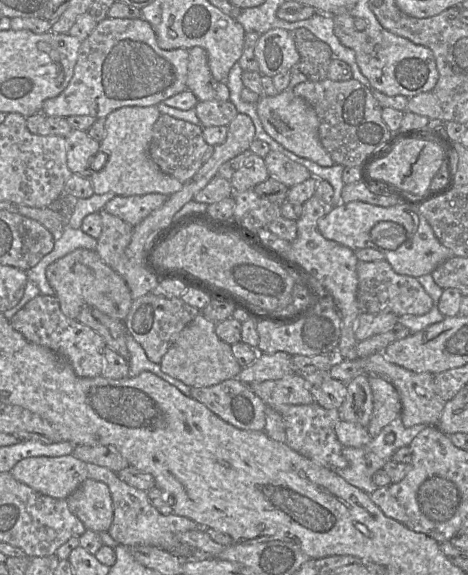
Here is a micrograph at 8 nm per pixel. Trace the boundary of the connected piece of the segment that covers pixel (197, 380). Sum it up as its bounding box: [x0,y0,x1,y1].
[159,313,242,388]

